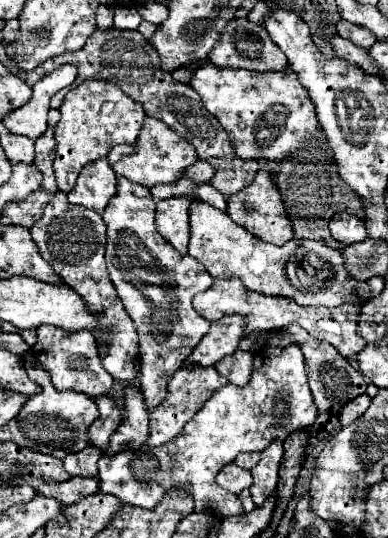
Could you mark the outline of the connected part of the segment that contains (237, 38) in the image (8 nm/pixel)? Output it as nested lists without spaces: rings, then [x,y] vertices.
[[[235,18],[233,22],[229,22],[221,42],[215,46],[215,50],[211,50],[209,60],[215,66],[225,66],[225,68],[233,68],[233,70],[245,68],[245,70],[253,70],[259,74],[265,74],[265,72],[285,74],[289,68],[283,50],[279,46],[273,46],[273,40],[263,30],[263,26],[253,26],[245,18]]]

